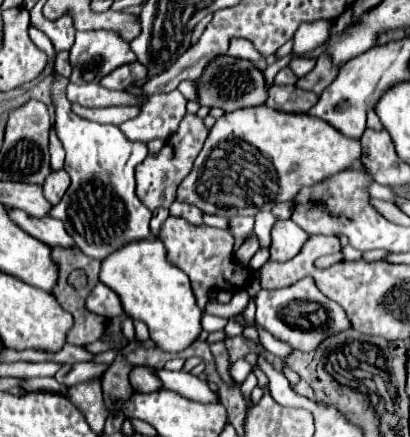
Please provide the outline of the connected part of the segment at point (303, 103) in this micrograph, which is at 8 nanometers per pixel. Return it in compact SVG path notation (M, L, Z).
M272 85L268 89L266 105L286 113L308 113L316 105L318 97L310 91L302 91L296 85Z

